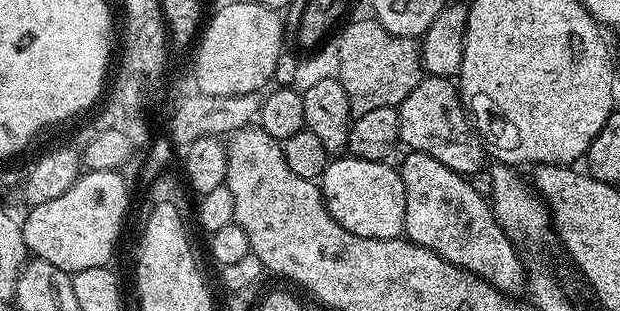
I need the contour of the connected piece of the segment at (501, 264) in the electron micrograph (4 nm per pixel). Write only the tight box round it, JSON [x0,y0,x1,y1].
[398,152,525,295]

